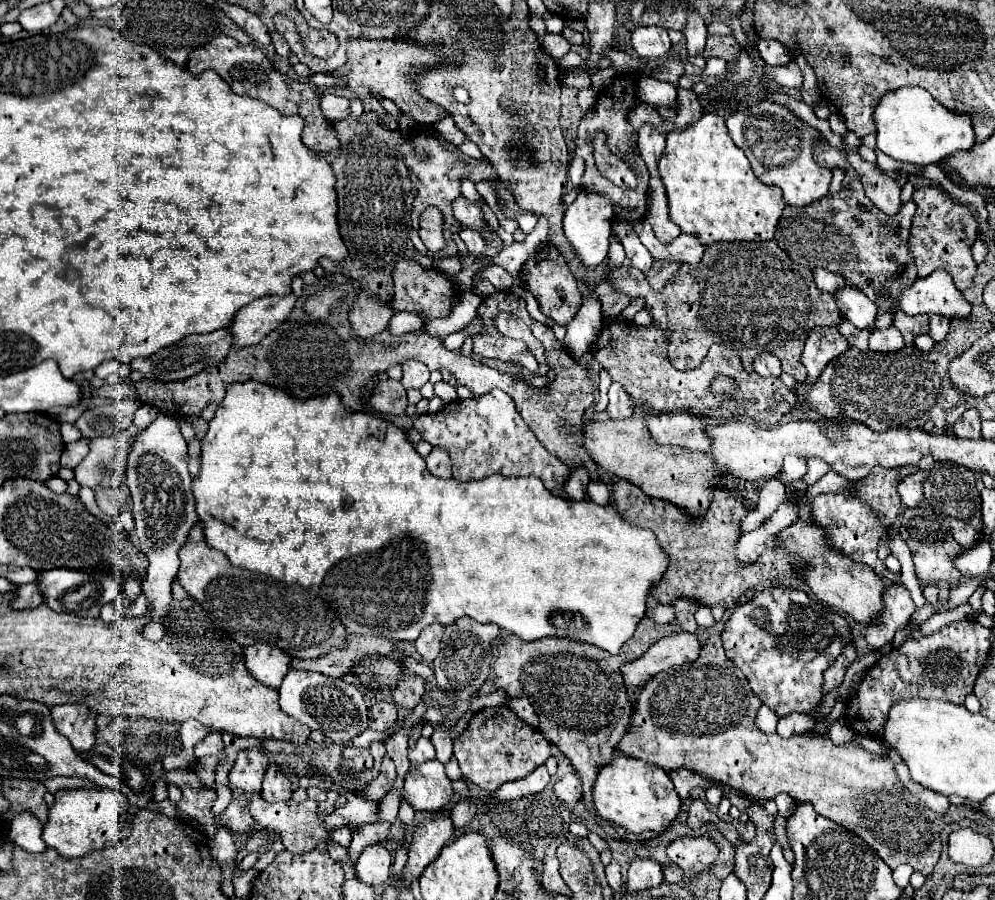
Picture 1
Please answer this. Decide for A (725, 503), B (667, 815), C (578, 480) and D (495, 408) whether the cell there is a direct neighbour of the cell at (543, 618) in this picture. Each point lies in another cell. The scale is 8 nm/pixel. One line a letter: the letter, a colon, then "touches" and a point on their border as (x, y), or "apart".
A: touches (654, 536)
B: apart
C: touches (575, 499)
D: touches (507, 476)

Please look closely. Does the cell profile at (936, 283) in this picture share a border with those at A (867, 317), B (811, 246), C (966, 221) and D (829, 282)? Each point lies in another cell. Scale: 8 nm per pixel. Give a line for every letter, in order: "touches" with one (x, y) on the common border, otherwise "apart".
A: apart
B: touches (899, 291)
C: touches (950, 276)
D: apart

